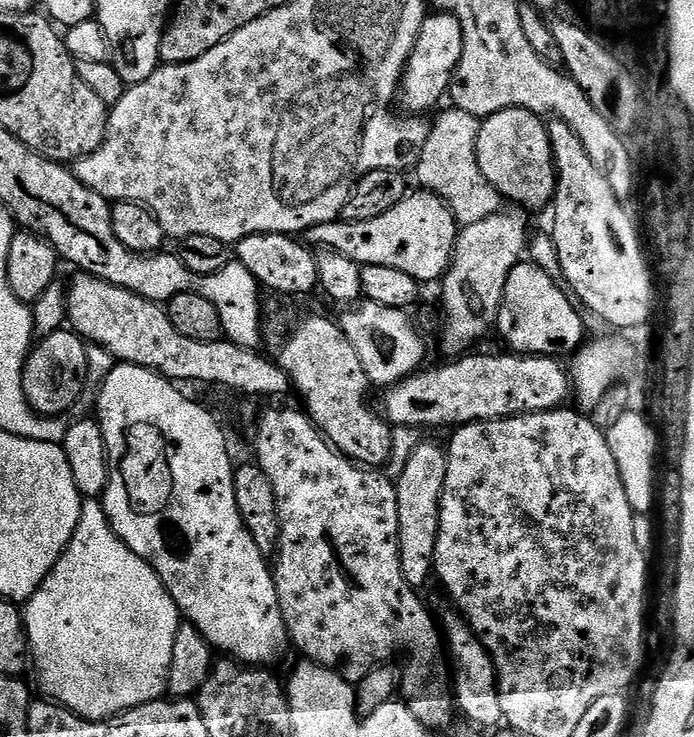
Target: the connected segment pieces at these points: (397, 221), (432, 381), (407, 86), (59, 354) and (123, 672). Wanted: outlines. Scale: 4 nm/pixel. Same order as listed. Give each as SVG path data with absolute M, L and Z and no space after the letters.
M412 190L402 198L402 202L398 202L398 206L386 210L386 214L378 214L378 218L366 218L366 222L343 218L322 222L308 229L306 240L317 249L342 254L355 264L390 266L394 270L405 271L416 280L427 282L439 281L447 272L454 254L457 231L454 214L440 197L433 192Z
M476 355L452 358L441 368L425 367L398 381L383 393L383 415L393 425L427 430L442 424L459 426L528 412L550 412L561 407L567 396L569 399L570 376L555 356Z
M439 10L425 15L422 30L414 42L414 50L408 59L408 67L400 80L398 93L399 107L405 108L408 114L428 114L440 99L449 95L452 86L452 75L458 70L458 62L462 58L464 34L462 22L452 12Z
M71 330L51 332L39 343L24 361L24 393L32 409L41 416L64 416L84 392L84 383L88 380L89 345Z
M96 498L84 500L82 514L78 522L78 530L74 530L74 538L70 538L68 548L60 556L60 561L50 570L50 574L42 582L42 586L23 605L24 625L28 631L28 643L30 645L30 660L34 665L34 672L40 675L40 684L49 692L47 695L53 701L59 702L71 712L84 720L106 720L109 716L118 716L121 712L128 712L134 706L142 706L151 700L161 699L168 687L168 671L174 654L174 638L178 638L178 630L182 623L180 607L174 602L174 598L164 589L164 584L158 578L158 574L110 526L108 515L103 503Z

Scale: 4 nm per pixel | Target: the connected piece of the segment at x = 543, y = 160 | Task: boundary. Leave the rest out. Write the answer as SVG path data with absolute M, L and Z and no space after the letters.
M507 108L493 116L483 117L476 139L478 166L498 190L501 198L508 196L548 196L556 194L556 160L548 137L548 124L537 113L525 108Z

